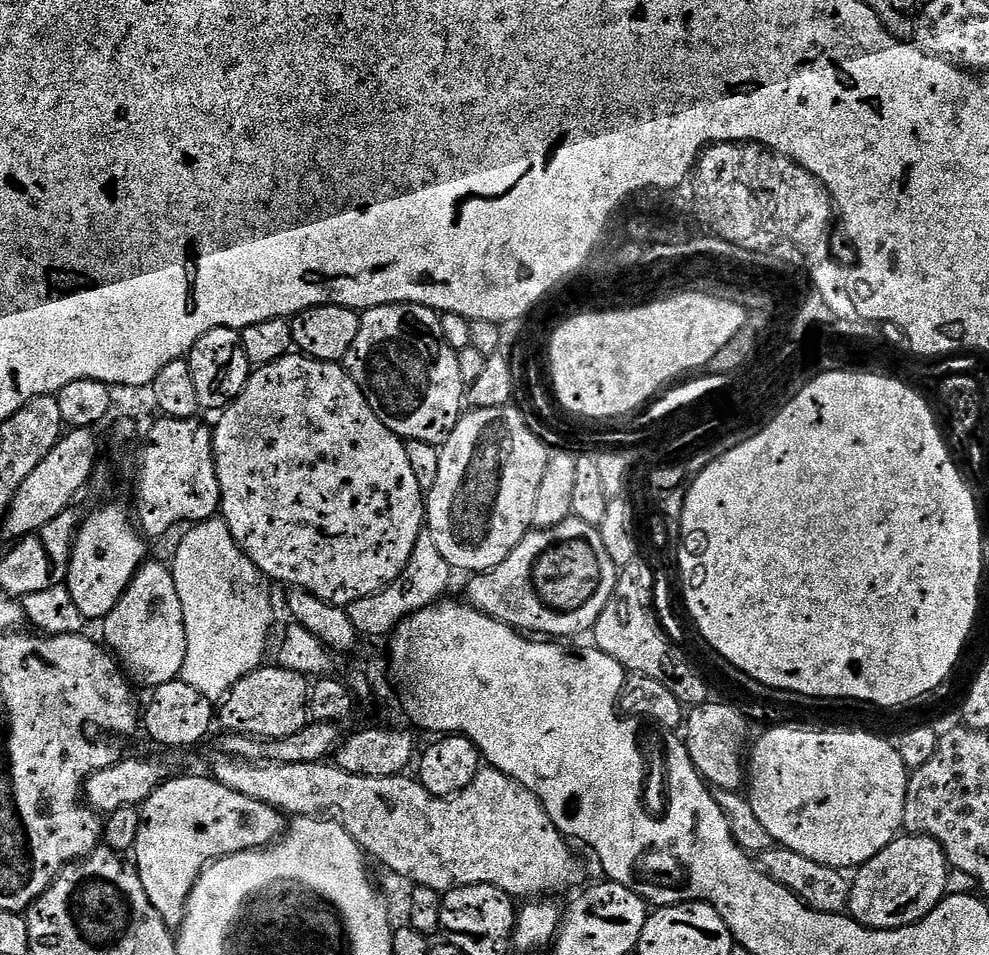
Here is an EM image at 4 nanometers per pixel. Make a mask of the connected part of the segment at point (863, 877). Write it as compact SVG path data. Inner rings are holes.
M901 834L873 860L860 865L854 876L850 915L869 928L905 928L916 924L949 895L948 872L948 855L937 840L919 834Z

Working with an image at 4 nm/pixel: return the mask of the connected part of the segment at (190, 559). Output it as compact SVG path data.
M213 518L189 527L176 548L176 557L170 560L174 586L182 602L184 625L188 638L188 657L184 663L182 679L194 686L206 699L223 701L224 697L242 679L265 663L268 639L276 624L276 608L272 605L269 581L252 559L242 551L240 543L232 536L228 524L222 518Z

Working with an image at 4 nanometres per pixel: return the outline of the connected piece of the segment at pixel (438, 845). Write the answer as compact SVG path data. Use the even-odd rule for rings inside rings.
M223 759L210 769L211 775L222 786L230 786L230 790L238 790L238 794L246 794L246 798L269 804L292 818L335 820L356 839L369 857L372 855L374 859L381 860L390 871L397 872L404 880L413 880L411 883L421 888L443 894L453 892L455 888L489 884L513 898L548 898L551 892L564 892L574 887L584 872L583 866L572 853L573 845L563 832L556 829L540 799L526 786L491 766L481 767L469 788L445 799L432 796L419 779L412 777L411 780L408 774L366 778L358 774L346 774L346 770L328 762L274 764Z

